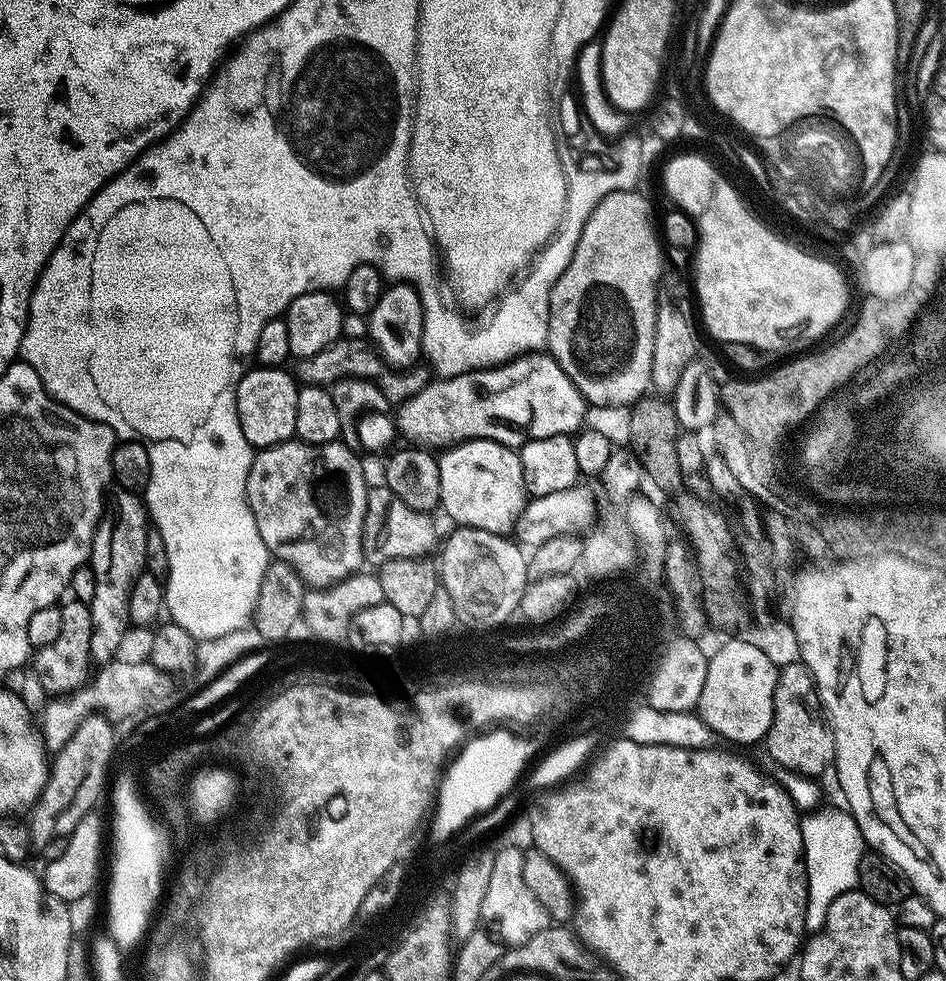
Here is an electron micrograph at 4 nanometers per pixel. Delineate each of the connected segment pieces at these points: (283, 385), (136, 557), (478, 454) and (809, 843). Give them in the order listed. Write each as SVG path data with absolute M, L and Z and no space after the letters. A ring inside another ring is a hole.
M249 367L234 389L238 422L242 426L242 434L246 434L246 442L250 442L253 449L278 446L296 436L295 422L300 388L295 375L291 371L284 371L288 370L283 367Z
M114 492L100 517L100 525L96 527L90 557L90 566L94 570L90 650L93 661L100 666L112 663L122 636L129 630L130 590L134 590L134 582L146 571L146 538L150 531L150 517L143 499L134 492Z
M467 440L439 457L442 494L440 508L456 526L508 536L524 512L526 493L519 455L493 440Z
M817 807L800 821L804 843L804 867L808 869L808 923L815 930L824 925L828 908L842 894L858 885L858 862L862 862L866 845L864 835L852 813L840 808Z

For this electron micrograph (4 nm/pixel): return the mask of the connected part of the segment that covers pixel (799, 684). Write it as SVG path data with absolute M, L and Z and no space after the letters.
M797 662L779 669L774 690L774 714L766 737L768 756L785 768L785 773L809 778L820 778L824 771L833 767L836 743L832 729L822 715L822 705L816 695L812 673Z

